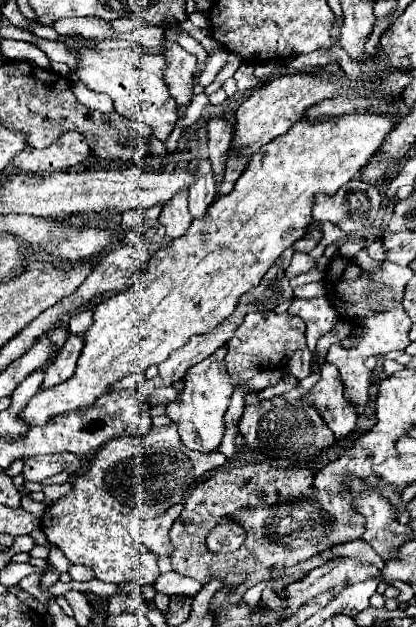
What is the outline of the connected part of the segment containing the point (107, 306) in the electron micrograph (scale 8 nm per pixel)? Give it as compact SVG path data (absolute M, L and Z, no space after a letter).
M344 114L318 122L300 120L286 134L262 146L250 158L250 164L236 182L234 190L210 206L208 218L192 220L192 226L184 238L172 240L168 246L156 252L156 258L148 262L144 282L128 288L126 292L114 294L94 308L94 320L84 334L84 350L78 358L74 376L52 388L38 390L18 414L20 420L28 422L30 426L46 426L60 414L70 414L92 406L96 398L108 394L112 384L120 378L132 372L146 372L152 364L164 362L196 334L210 334L234 312L240 296L260 284L262 276L276 262L276 258L306 234L308 226L312 224L310 212L314 206L314 196L334 194L340 186L352 180L380 148L386 134L394 128L394 122L394 118L378 114Z

